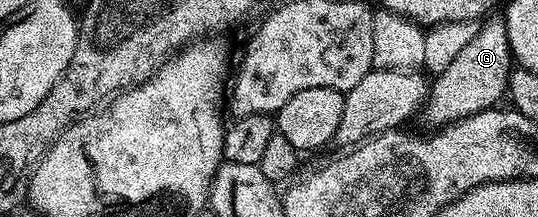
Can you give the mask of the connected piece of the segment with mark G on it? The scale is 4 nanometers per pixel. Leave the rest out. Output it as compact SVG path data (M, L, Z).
M503 18L491 19L484 19L478 25L480 28L468 35L465 46L451 58L448 68L434 77L429 94L429 109L436 125L464 120L466 116L496 107L502 101L499 99L507 96L507 83L513 67L507 22Z

